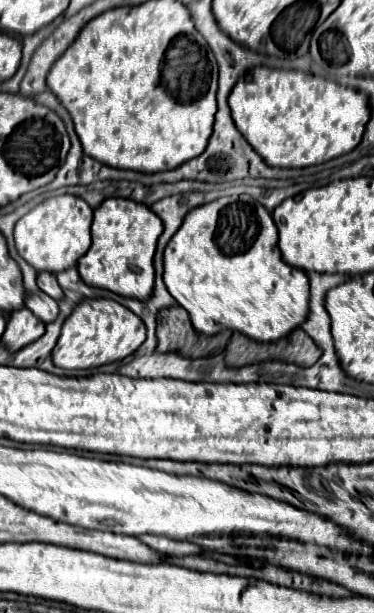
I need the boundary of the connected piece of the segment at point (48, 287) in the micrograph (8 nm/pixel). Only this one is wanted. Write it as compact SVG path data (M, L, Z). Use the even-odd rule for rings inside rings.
M40 273L38 275L38 287L56 301L60 301L64 297L64 293L62 293L62 289L60 289L60 285L52 273Z

